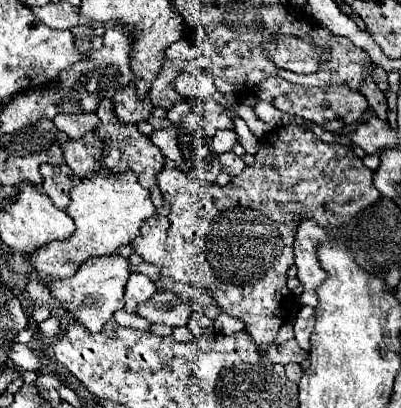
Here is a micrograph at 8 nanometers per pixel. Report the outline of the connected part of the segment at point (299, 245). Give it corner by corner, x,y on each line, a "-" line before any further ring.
302,221
298,231
296,231
296,241
294,241
294,255
296,255
296,267
298,267
298,281
304,287
304,293
300,295
302,305
316,307
318,305
318,295
316,289
320,283
328,277
328,273
322,269
316,247
320,241
328,241
330,235
318,227
314,221

